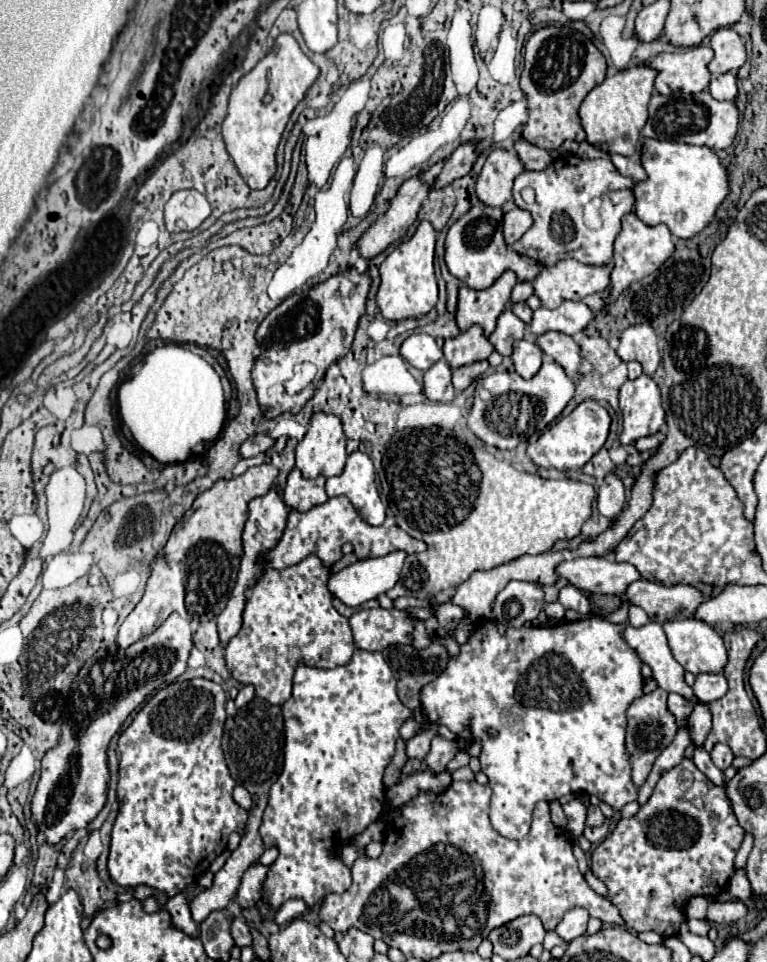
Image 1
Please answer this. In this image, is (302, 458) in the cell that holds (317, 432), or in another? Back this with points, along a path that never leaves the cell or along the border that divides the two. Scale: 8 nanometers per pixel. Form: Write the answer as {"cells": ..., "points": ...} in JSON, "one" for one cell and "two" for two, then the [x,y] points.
{"cells":"one","points":[[309,444]]}

